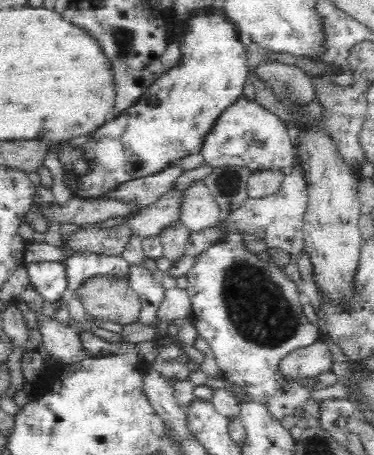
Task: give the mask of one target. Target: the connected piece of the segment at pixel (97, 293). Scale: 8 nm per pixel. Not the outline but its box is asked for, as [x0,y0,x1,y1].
[79,277,142,325]

